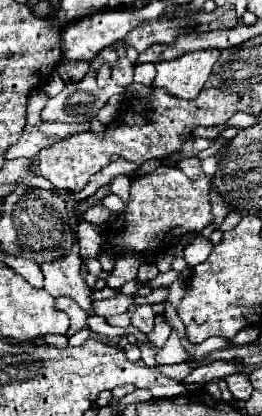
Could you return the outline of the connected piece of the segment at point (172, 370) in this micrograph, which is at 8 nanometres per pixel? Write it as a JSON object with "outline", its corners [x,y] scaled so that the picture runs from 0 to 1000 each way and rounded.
{"outline":[[[718,870],[668,877],[611,880],[603,887],[637,906],[653,906],[676,916],[698,916],[698,911],[737,892]]]}

